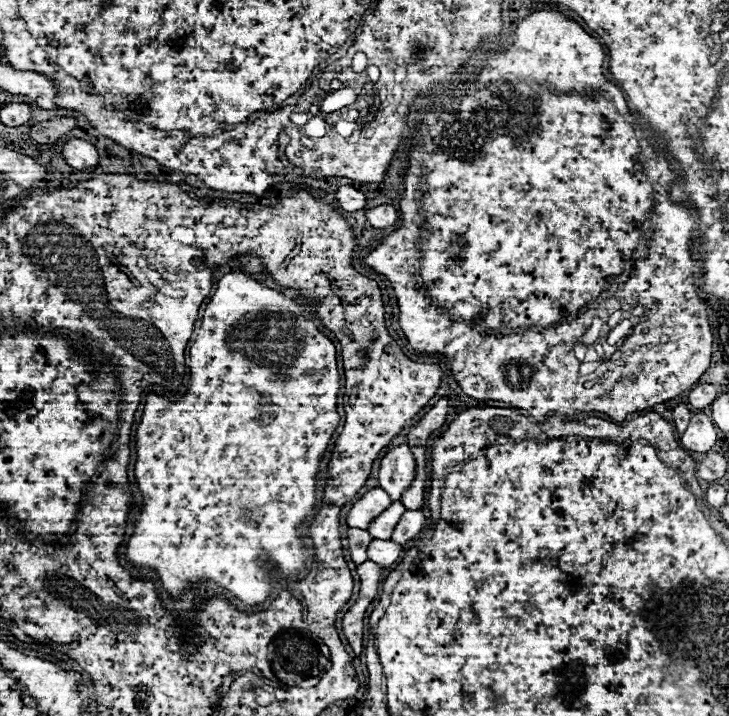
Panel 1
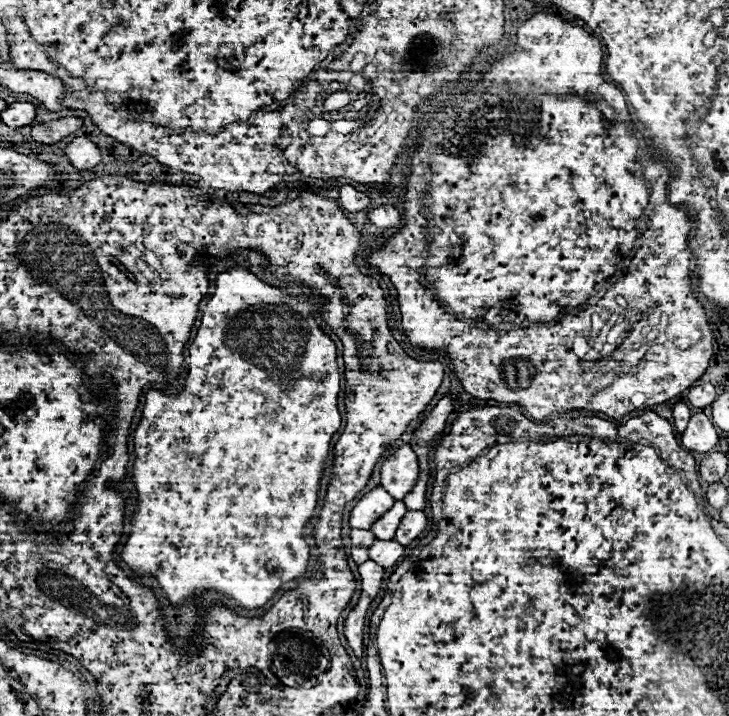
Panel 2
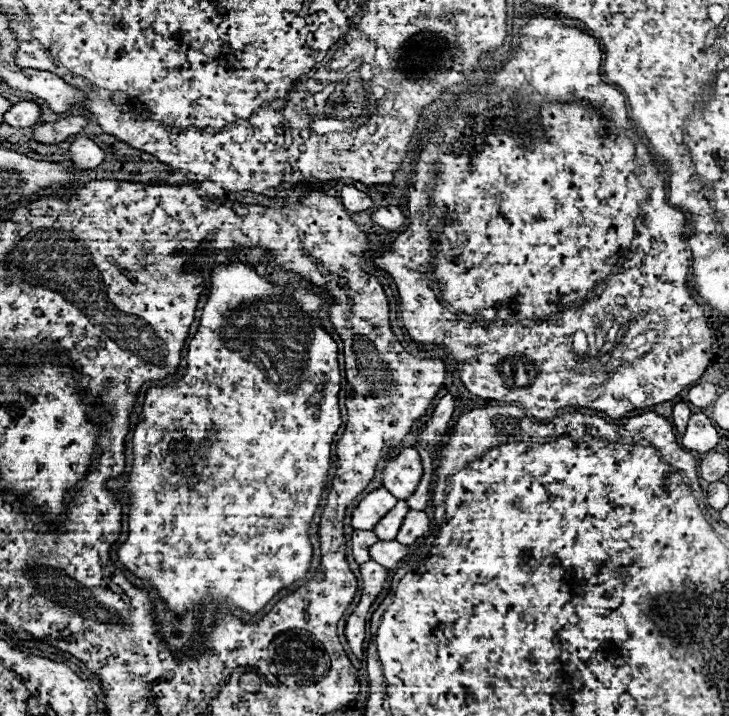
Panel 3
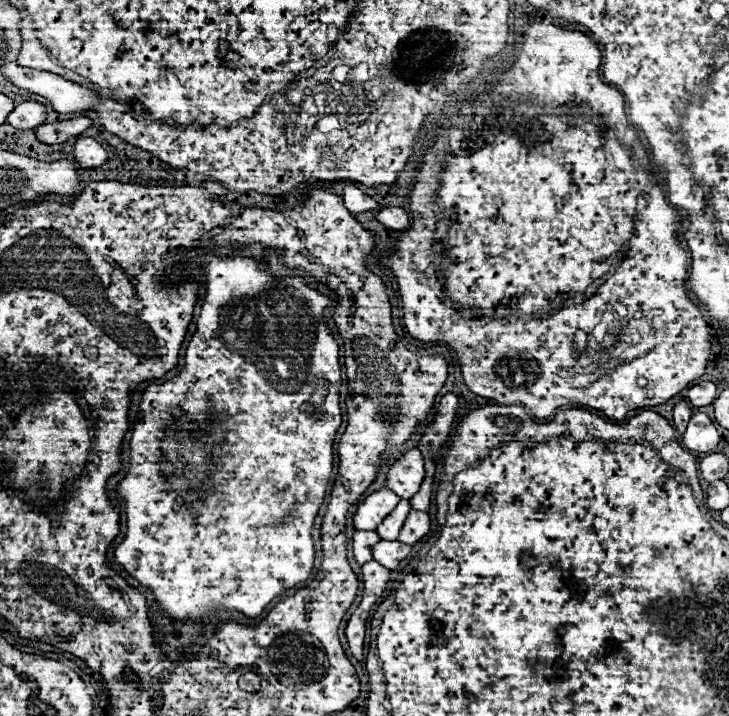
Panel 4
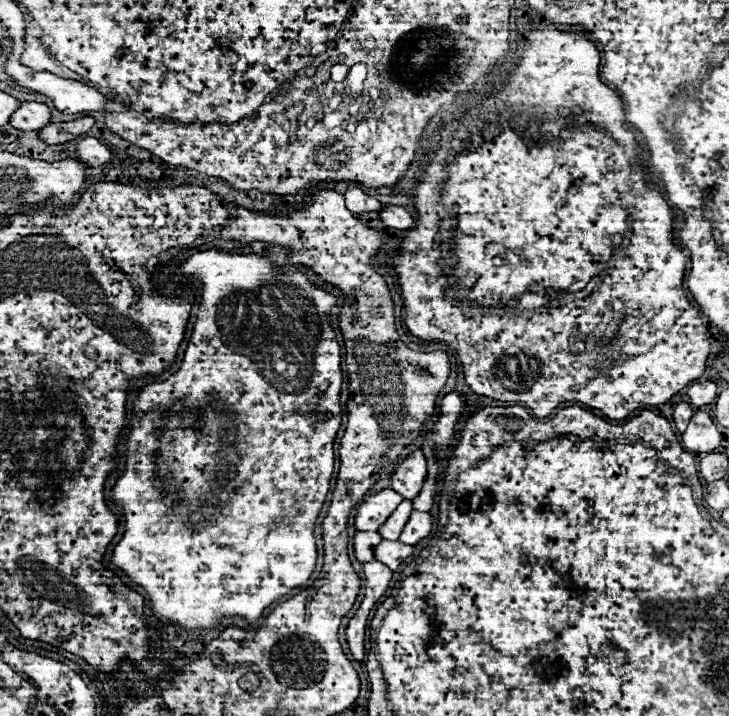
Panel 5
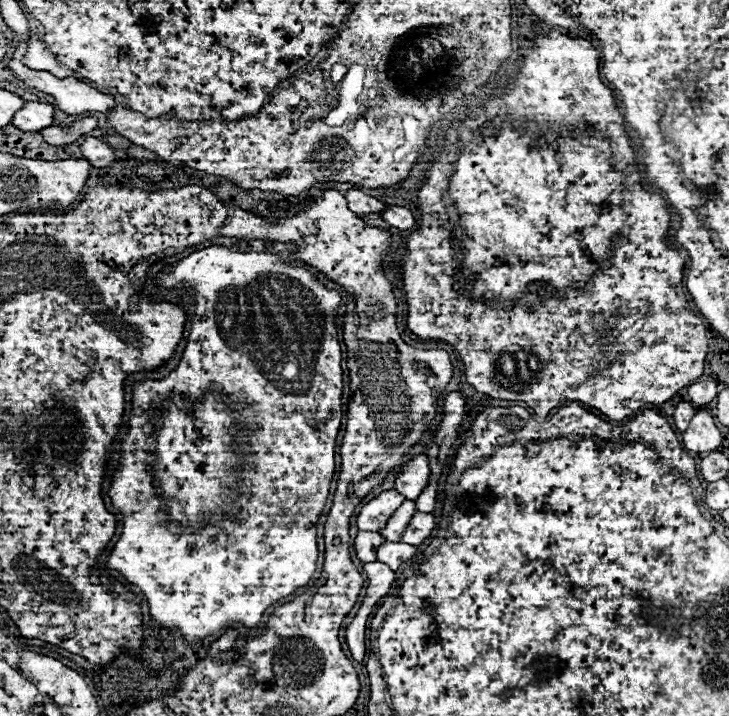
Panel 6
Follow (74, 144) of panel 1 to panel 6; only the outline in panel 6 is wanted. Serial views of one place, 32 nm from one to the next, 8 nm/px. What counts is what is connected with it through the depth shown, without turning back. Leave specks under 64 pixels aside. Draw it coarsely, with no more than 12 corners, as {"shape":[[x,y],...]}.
{"shape":[[86,138],[82,158],[94,168],[116,164],[114,148],[98,138]]}

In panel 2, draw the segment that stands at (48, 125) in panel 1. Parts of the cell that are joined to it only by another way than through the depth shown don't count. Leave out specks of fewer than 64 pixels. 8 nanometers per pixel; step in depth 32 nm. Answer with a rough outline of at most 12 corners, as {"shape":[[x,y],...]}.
{"shape":[[76,116],[32,126],[32,138],[56,144],[80,130],[84,120]]}

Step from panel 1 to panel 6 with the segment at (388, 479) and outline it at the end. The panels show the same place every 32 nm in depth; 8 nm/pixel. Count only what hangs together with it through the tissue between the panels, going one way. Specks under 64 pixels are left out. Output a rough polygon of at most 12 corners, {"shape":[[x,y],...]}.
{"shape":[[418,454],[402,466],[394,482],[408,500],[428,486],[428,456]]}

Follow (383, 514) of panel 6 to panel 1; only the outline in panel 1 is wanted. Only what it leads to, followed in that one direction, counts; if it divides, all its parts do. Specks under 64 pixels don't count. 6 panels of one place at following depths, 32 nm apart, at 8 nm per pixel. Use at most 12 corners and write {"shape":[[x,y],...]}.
{"shape":[[382,488],[366,492],[350,510],[348,526],[366,530],[392,504]]}

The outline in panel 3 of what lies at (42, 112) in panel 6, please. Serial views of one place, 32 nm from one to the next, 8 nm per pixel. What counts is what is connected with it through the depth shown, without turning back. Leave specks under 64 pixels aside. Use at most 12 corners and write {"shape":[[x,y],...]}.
{"shape":[[18,102],[4,114],[14,128],[42,124],[42,106]]}

